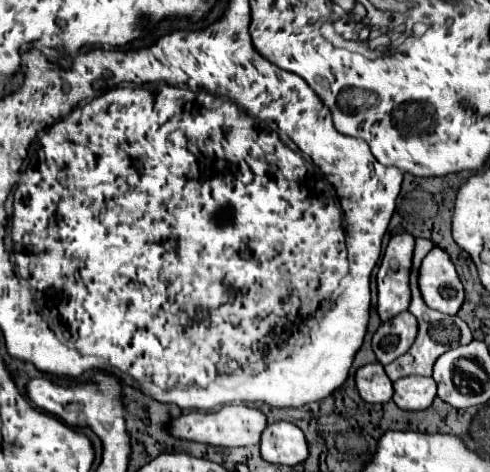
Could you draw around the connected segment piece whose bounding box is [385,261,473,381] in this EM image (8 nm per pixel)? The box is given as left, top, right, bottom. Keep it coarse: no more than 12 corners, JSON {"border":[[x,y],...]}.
{"border":[[411,267],[411,307],[419,335],[411,349],[385,365],[391,381],[431,377],[449,349],[473,341],[457,315],[431,311]]}

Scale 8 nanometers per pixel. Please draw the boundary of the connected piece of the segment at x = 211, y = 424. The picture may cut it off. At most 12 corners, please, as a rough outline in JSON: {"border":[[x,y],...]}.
{"border":[[225,405],[173,421],[181,439],[221,447],[257,445],[267,415]]}

